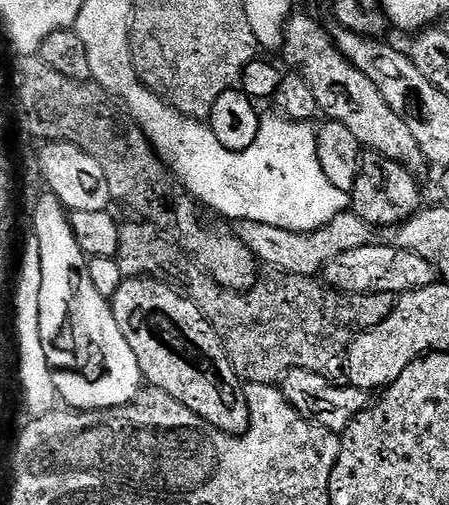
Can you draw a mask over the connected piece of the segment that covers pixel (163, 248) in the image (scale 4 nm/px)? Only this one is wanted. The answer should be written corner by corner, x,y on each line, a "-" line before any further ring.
134,218
131,224
120,227
120,246
116,257
123,277
149,276
174,288
181,296
187,296
208,318
208,322
220,334
226,356
239,380
250,383
274,384
292,369
311,370
334,384
347,381
347,351
360,332
375,328
394,309
396,298
390,294
347,294
311,276
288,274
275,265
261,265
258,283
246,293
233,292
216,282
192,262
190,255
173,240
162,235
153,224

